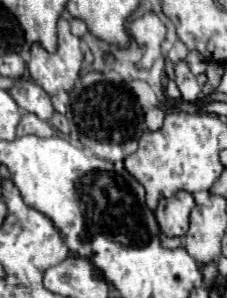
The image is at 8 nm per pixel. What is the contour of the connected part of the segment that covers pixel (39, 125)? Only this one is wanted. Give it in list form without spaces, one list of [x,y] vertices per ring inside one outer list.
[[[30,113],[30,115],[24,115],[24,117],[22,117],[22,121],[20,121],[20,125],[18,125],[18,135],[20,135],[20,137],[22,137],[22,135],[52,137],[54,131],[52,131],[52,127],[50,127],[48,121],[42,121],[42,119],[38,119],[34,113]]]

